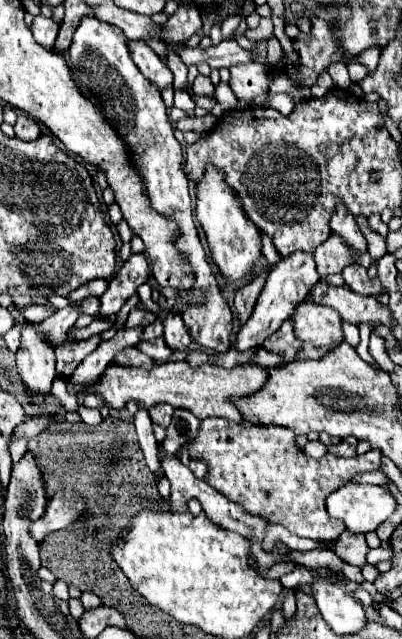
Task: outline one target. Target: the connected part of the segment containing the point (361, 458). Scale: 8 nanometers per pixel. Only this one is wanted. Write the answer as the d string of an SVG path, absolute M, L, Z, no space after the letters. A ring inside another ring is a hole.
M236 427L200 429L184 449L190 453L190 459L206 463L208 475L204 481L208 485L244 505L244 509L260 513L268 521L284 525L290 533L314 541L338 539L346 529L342 521L328 515L326 497L358 473L382 469L382 453L376 449L350 459L332 453L326 453L322 459L312 459L296 445L292 429L284 427L268 427L268 437L252 437L250 431Z

